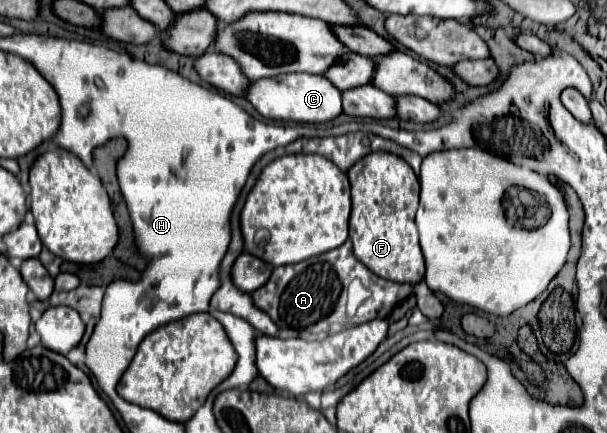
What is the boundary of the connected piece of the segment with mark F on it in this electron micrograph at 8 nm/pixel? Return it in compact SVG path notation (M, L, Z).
M384 151L366 155L348 171L352 187L352 213L350 213L350 241L354 255L378 277L416 285L426 271L420 237L414 223L420 195L420 181L410 171L410 165Z

